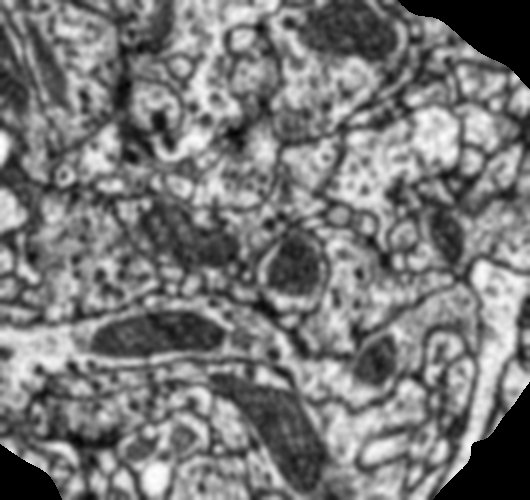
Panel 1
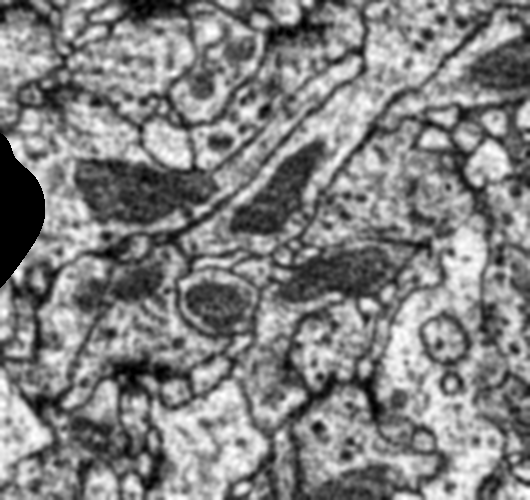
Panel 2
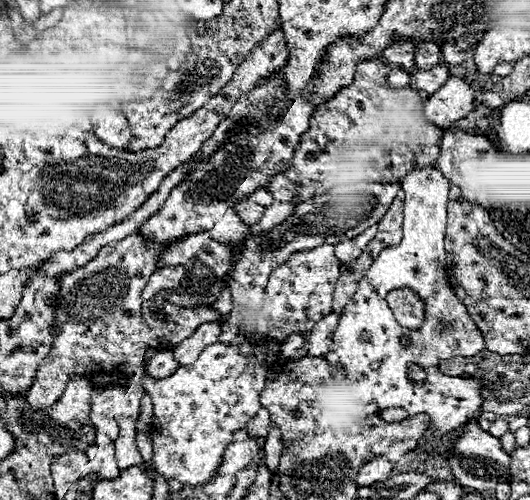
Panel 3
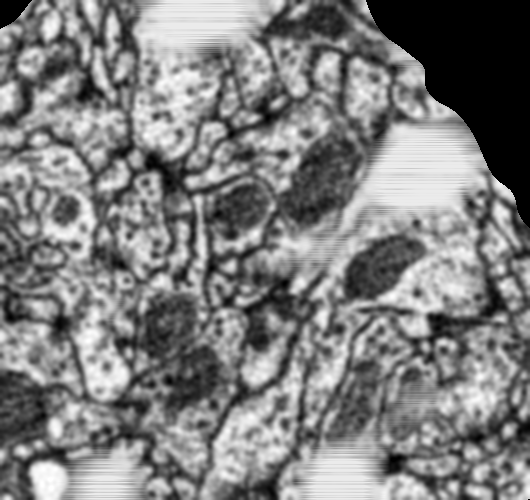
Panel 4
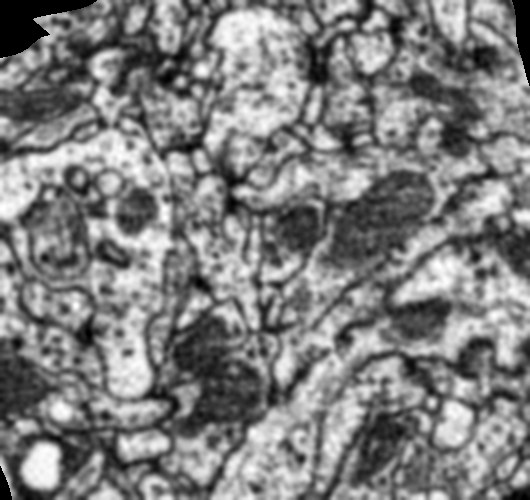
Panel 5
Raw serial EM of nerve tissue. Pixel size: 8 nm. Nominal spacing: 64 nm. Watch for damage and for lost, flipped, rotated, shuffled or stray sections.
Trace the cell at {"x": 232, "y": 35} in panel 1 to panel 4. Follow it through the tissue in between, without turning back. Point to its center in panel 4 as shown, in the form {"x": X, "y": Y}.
{"x": 1, "y": 155}

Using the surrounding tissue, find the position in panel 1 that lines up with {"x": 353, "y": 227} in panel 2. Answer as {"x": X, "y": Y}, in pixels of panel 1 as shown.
{"x": 126, "y": 261}

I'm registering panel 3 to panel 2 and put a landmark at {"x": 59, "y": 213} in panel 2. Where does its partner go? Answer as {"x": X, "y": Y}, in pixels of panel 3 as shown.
{"x": 20, "y": 225}

